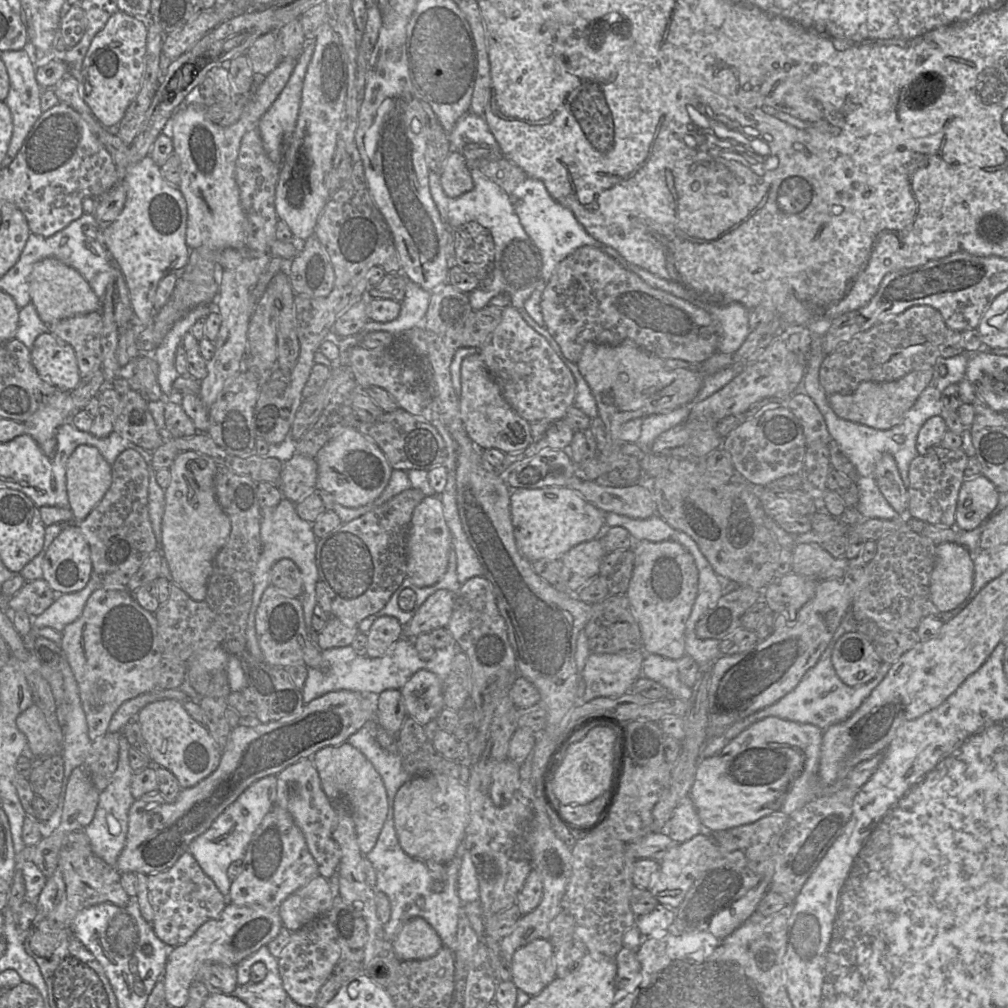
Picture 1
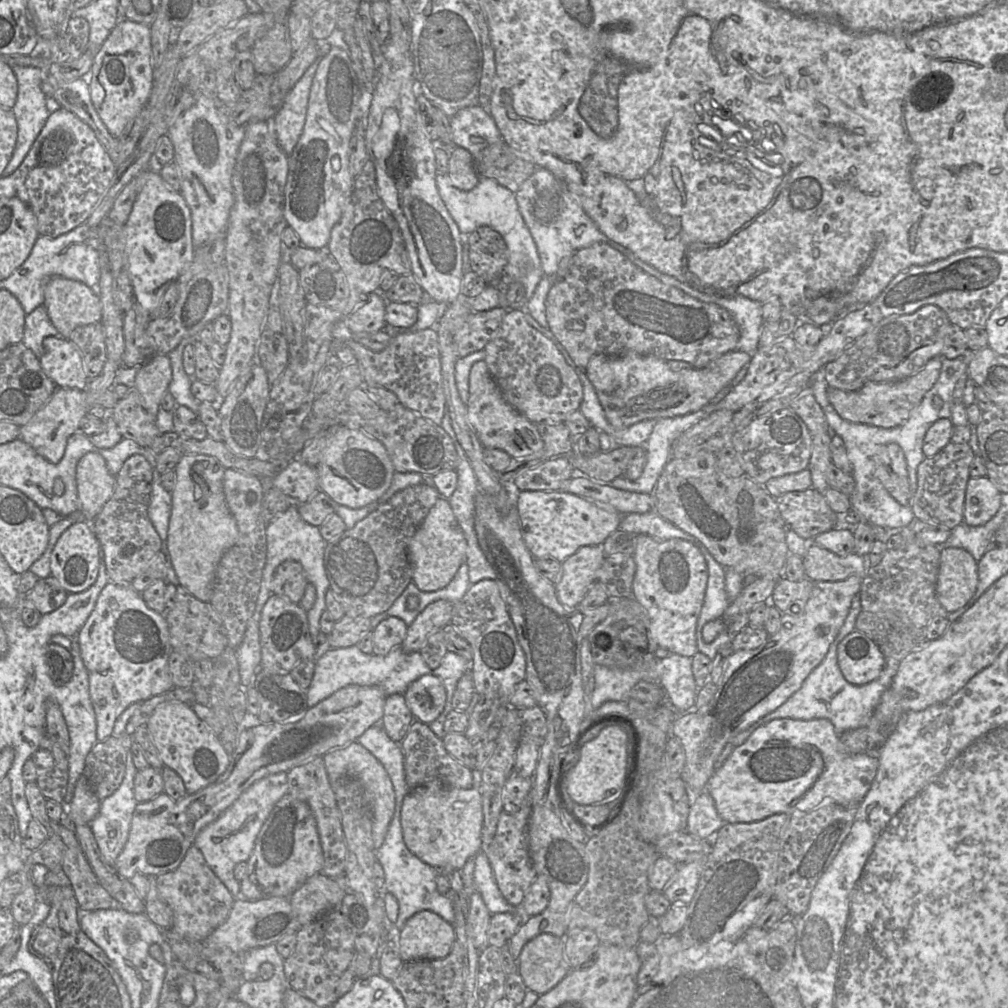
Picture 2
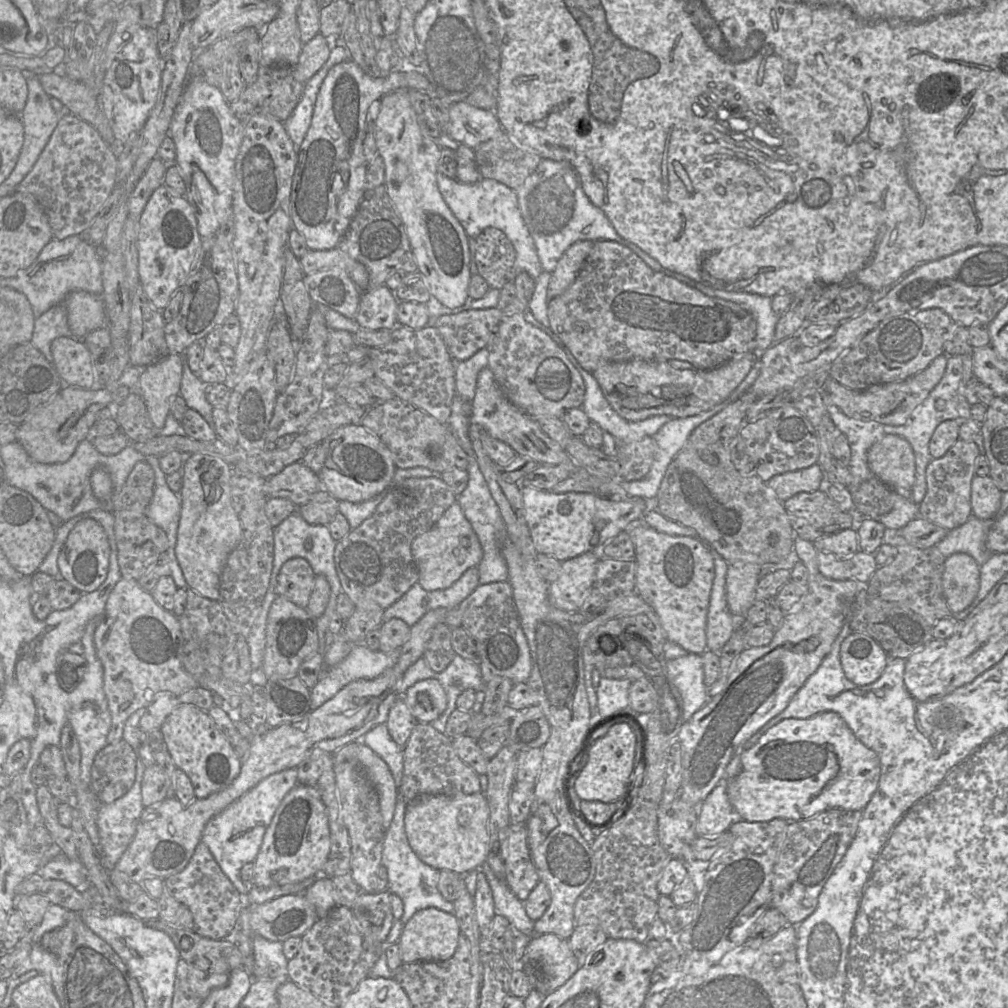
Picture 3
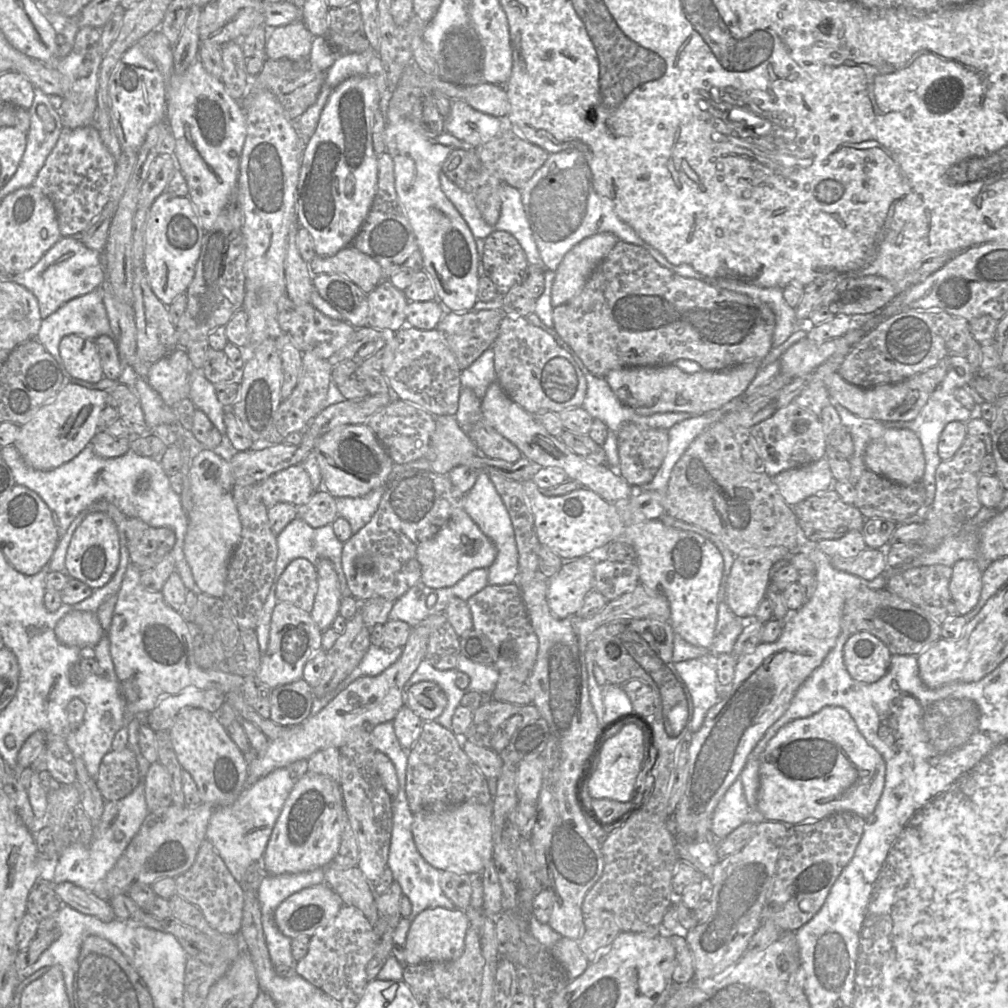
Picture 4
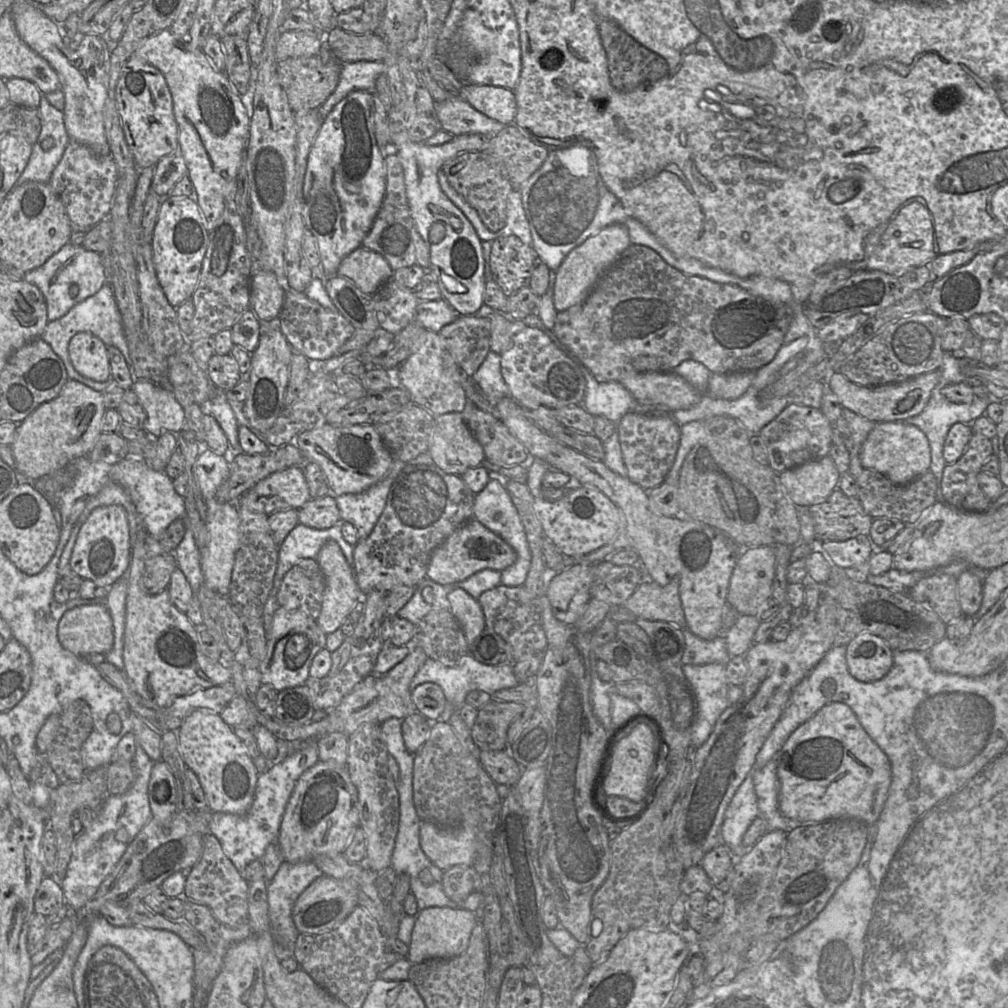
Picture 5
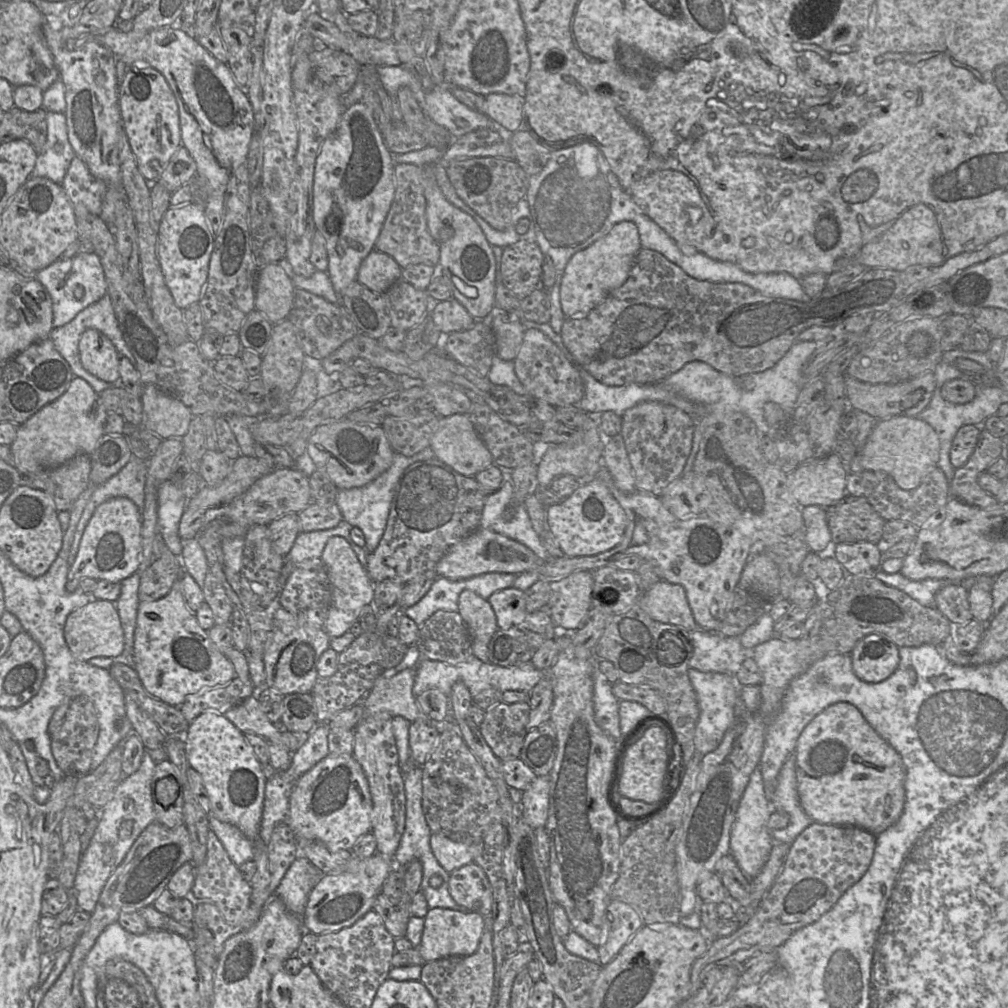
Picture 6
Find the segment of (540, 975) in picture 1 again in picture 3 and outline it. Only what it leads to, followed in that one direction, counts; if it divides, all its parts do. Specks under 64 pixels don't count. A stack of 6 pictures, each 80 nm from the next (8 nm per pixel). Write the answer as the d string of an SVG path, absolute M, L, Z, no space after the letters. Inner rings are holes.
M555 934L533 936L526 946L525 960L540 964L543 977L534 989L544 996L565 984L581 967L568 940Z

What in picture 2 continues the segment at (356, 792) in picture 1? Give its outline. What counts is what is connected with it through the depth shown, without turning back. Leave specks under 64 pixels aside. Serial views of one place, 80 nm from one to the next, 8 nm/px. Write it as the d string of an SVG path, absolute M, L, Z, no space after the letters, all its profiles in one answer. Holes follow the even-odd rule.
M350 742L343 748L330 750L323 755L323 760L331 783L341 777L352 777L360 783L372 815L374 847L378 849L384 842L395 810L395 793L387 771L373 754L358 742Z

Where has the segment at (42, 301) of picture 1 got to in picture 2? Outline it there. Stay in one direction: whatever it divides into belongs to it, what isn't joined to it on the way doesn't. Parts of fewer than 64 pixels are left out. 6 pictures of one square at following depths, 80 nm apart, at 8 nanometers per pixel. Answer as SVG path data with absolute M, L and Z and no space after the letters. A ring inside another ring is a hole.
M60 276L52 277L46 284L43 306L46 308L51 322L59 332L58 336L66 339L75 328L99 323L102 318L100 297L84 283Z

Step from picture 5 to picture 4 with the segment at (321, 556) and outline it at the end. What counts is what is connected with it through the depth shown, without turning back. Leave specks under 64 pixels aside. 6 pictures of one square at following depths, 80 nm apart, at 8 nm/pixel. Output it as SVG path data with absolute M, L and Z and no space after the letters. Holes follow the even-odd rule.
M321 559L317 563L318 590L310 615L321 631L331 628L339 615L340 591L338 576L330 559Z

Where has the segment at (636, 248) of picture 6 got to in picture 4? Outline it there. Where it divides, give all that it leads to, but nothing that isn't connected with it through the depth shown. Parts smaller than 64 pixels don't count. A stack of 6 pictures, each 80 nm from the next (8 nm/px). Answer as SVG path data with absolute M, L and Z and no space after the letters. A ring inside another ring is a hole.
M610 232L587 237L573 246L555 271L551 290L551 305L557 307L575 297L597 265L619 241Z

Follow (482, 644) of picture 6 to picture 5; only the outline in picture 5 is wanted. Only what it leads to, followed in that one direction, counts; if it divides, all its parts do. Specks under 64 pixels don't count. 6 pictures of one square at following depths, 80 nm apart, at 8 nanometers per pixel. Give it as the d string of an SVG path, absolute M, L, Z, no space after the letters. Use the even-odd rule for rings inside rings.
M460 588L450 592L448 600L450 612L459 622L469 646L486 627L482 608L477 599Z

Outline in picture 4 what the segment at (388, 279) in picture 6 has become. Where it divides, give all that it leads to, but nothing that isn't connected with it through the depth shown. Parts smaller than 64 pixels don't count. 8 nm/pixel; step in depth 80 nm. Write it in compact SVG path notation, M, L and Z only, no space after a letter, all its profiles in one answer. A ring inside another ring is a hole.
M352 245L339 250L333 256L316 255L308 265L313 275L324 273L344 276L359 286L366 294L380 282L386 280L379 263Z

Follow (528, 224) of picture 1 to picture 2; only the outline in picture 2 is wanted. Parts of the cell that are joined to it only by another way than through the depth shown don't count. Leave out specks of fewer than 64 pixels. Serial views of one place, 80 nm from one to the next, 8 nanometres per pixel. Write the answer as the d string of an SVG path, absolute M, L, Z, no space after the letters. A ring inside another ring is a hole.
M537 167L522 183L515 197L521 216L537 247L544 274L525 309L542 327L549 330L545 300L561 260L593 243L609 245L609 241L612 240L599 230L567 186L545 168Z

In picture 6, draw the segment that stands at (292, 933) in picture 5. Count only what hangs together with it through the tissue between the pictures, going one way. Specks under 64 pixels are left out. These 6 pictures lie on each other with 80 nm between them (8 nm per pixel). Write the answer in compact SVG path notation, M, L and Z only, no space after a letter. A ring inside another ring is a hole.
M298 857L288 868L273 896L279 897L293 915L301 916L309 893L322 875L307 858Z

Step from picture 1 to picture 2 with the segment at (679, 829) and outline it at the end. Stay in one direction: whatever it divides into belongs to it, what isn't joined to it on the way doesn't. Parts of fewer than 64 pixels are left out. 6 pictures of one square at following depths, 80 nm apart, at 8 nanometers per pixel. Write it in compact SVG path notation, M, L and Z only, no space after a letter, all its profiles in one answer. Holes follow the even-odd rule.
M706 791L698 794L690 806L685 831L695 837L711 839L724 824L710 794Z

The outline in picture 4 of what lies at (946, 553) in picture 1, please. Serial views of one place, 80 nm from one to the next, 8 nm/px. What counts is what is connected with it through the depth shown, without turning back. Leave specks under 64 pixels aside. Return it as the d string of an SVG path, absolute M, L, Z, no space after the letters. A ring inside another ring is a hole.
M961 559L952 566L949 590L959 615L967 614L977 605L982 585L982 572L975 561Z

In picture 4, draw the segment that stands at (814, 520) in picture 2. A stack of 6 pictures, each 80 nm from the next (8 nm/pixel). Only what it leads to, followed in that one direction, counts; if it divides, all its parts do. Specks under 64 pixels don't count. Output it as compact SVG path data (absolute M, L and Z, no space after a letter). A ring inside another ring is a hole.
M830 488L793 506L803 537L812 542L839 539L852 530L862 531L866 518L854 504L845 503Z

